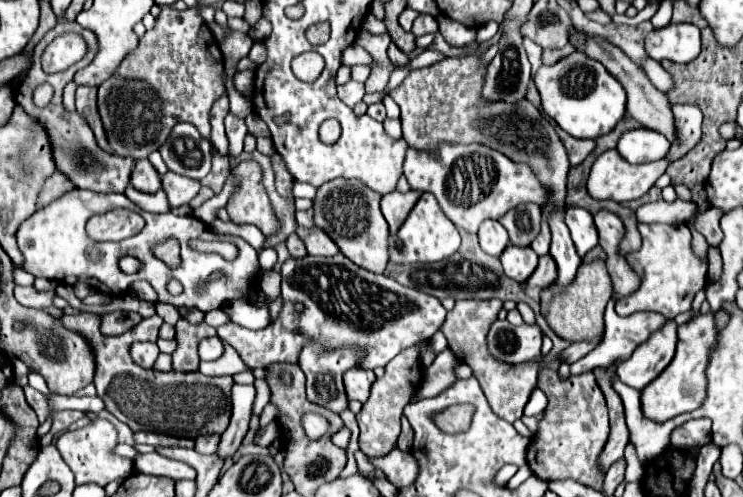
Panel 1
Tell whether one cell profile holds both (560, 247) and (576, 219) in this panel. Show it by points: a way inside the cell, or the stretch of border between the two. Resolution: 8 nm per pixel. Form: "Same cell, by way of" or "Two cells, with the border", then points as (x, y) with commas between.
Two cells, with the border (565, 210), (565, 222), (569, 227), (570, 235), (573, 239), (576, 251), (579, 253), (579, 256), (581, 256), (582, 259)

